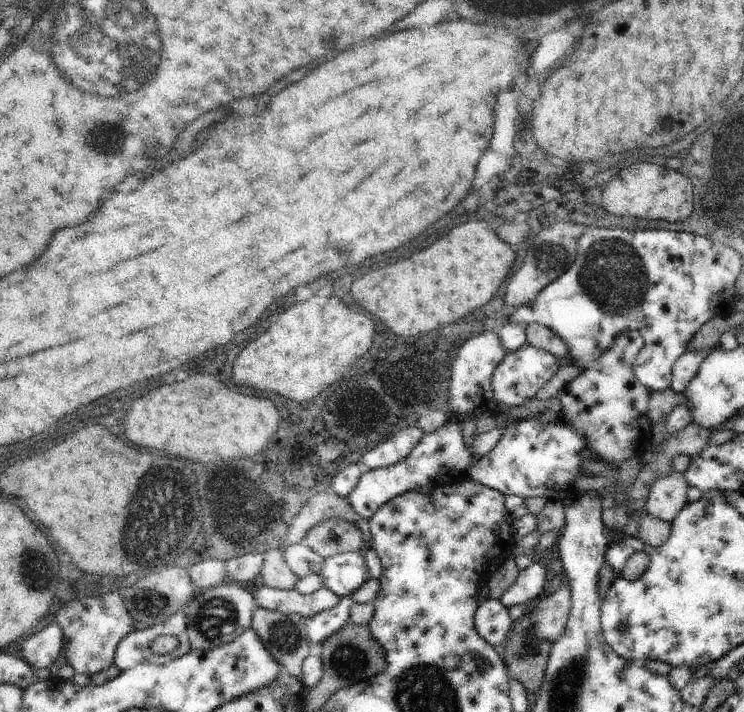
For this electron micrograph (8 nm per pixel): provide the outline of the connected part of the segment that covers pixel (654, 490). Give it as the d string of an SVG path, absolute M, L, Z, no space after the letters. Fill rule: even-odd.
M669 474L653 482L643 512L661 522L673 522L687 504L687 480L683 474Z

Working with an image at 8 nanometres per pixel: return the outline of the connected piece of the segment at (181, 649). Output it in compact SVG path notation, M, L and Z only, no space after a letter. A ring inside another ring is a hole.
M179 610L177 614L171 616L171 620L167 620L161 626L151 626L151 628L133 628L131 634L127 634L113 656L113 664L125 672L141 662L151 662L151 664L167 664L171 660L181 658L183 654L187 654L189 648L189 640L187 640L187 620L185 620L185 610ZM161 636L173 636L177 638L177 648L167 654L167 656L159 656L153 652L153 642Z

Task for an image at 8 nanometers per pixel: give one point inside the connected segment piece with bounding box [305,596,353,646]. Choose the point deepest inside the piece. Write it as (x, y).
(320, 627)

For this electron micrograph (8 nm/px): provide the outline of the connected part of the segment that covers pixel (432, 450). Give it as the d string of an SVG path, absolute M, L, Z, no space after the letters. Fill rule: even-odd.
M447 422L441 428L437 428L435 432L425 434L403 462L363 474L359 478L357 486L353 488L353 492L347 496L347 502L349 502L351 510L355 512L355 516L361 516L369 522L371 516L375 516L395 496L413 492L415 488L429 488L429 486L439 488L439 486L447 486L447 484L463 484L467 480L467 468L471 464L473 464L473 456L463 446L461 424Z

